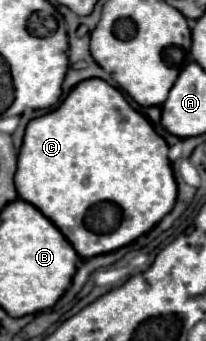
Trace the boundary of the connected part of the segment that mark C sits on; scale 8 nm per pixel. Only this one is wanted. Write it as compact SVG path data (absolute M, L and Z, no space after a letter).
M100 78L80 82L52 112L30 120L18 155L18 197L36 206L68 238L82 258L114 252L148 233L174 206L176 180L168 160L168 144L138 114L120 90Z

